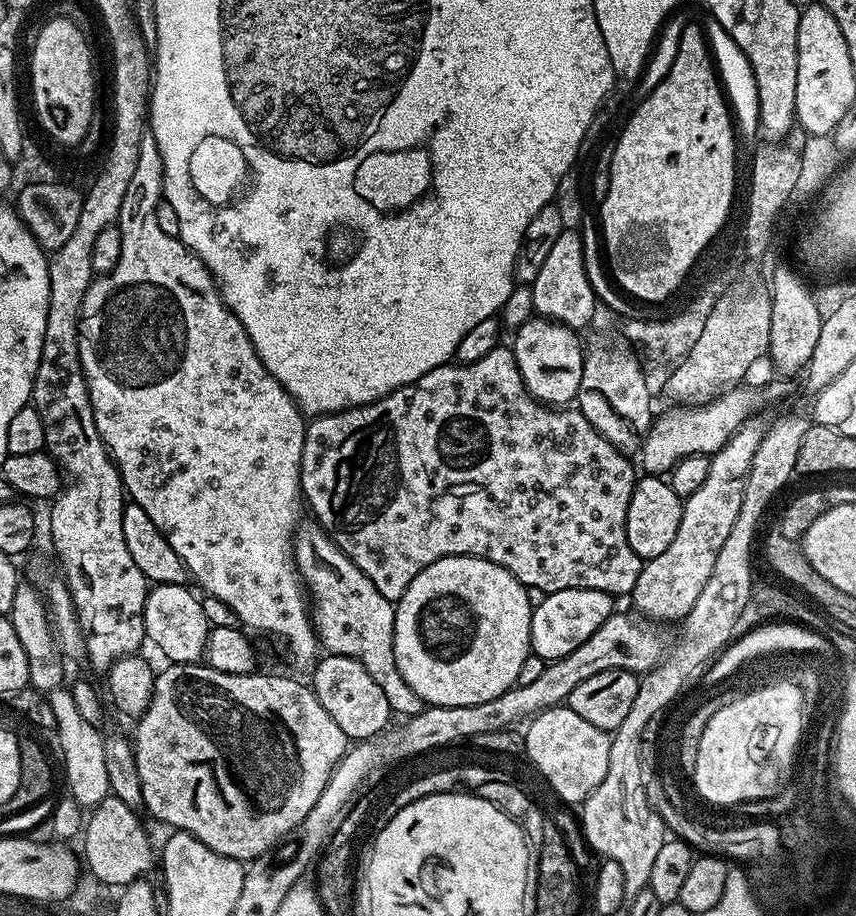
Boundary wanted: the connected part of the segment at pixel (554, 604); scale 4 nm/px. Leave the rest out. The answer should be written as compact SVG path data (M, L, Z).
M571 588L570 590L558 590L547 593L544 600L532 609L532 621L530 622L530 649L531 655L540 656L545 662L551 662L570 654L570 650L578 650L606 618L614 614L614 598L609 592L602 590L582 590Z

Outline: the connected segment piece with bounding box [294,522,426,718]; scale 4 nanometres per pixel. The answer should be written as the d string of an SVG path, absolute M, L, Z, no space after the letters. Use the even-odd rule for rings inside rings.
M304 522L299 525L298 535L294 540L294 555L296 566L300 569L301 581L306 585L306 592L310 597L310 615L319 647L325 653L333 656L345 656L362 662L362 666L366 666L366 670L370 670L370 678L374 678L374 682L378 682L382 694L386 694L386 702L390 702L393 713L397 717L407 718L423 712L426 707L424 700L418 698L418 694L414 694L414 690L410 690L410 686L406 686L406 678L402 678L402 674L398 674L398 666L394 662L396 609L393 601L382 598L382 594L378 594L374 582L370 582L370 578L366 578L366 574L362 574L362 570L358 570L358 566L354 566L354 562L350 562L347 554L315 522L309 522L309 524Z

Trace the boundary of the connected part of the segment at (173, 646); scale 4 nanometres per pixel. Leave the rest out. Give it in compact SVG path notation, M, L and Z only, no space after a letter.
M158 584L149 587L144 607L144 635L153 639L174 664L194 664L203 657L210 623L200 600L187 592L184 584Z

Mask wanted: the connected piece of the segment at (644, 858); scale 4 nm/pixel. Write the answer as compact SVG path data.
M660 682L656 688L638 688L637 697L634 698L633 708L630 710L622 724L611 733L610 766L606 766L606 778L582 802L578 812L581 828L588 839L588 847L593 853L599 854L604 860L613 860L622 866L622 882L626 882L625 897L631 898L647 889L650 882L650 869L658 858L658 850L662 850L666 839L666 825L659 811L648 801L648 792L644 789L644 727L681 693L678 691L678 682Z

